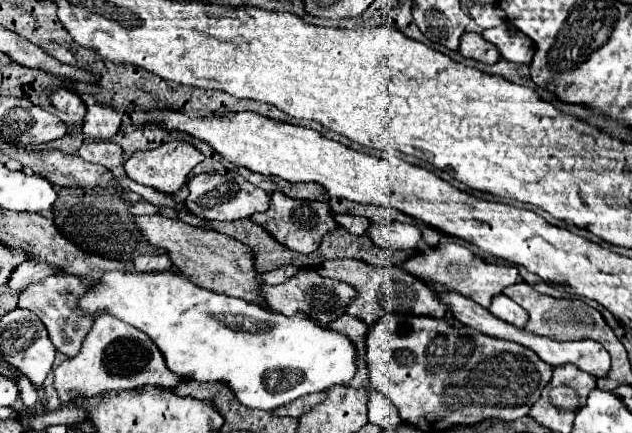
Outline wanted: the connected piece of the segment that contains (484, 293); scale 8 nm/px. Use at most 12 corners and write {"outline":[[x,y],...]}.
{"outline":[[443,243],[405,271],[443,283],[489,307],[517,269],[483,263],[459,243]]}

